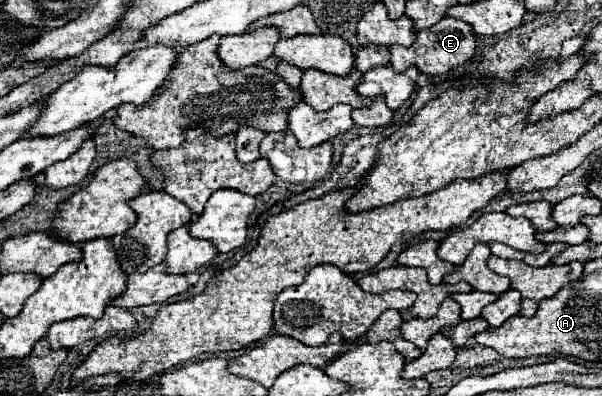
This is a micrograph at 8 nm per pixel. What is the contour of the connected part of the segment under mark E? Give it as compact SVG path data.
M445 16L435 26L417 32L413 46L409 46L409 48L391 46L389 52L391 52L389 66L395 72L405 72L409 66L417 66L423 74L445 74L445 72L457 68L459 64L471 60L471 56L475 54L475 36L473 36L473 30L469 24Z

